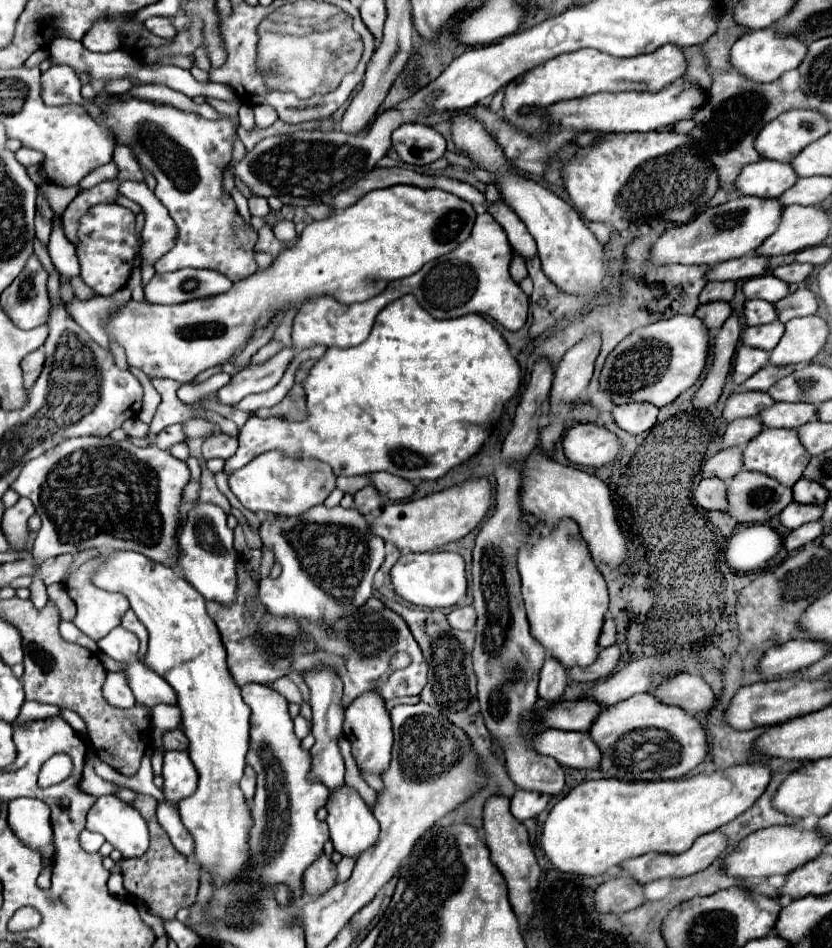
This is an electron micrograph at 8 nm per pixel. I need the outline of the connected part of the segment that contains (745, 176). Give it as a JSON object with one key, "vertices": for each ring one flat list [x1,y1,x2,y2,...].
{"vertices":[[761,159,757,163,745,165,737,189,745,195,755,197,779,197,779,193,785,193,791,185,797,181,797,173,791,167,791,163,775,161,775,159]]}

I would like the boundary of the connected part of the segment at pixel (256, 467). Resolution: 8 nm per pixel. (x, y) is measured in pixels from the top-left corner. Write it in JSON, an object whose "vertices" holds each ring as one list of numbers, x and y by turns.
{"vertices":[[267,451,229,477,229,487,249,511,299,515,323,503,335,489,333,469,317,459,291,459,283,451]]}

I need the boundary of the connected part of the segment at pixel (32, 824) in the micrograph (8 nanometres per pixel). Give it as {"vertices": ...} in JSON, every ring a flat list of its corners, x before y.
{"vertices":[[15,799,9,803,9,825,29,847,41,850,45,862,51,862,54,845,49,823,49,807,37,799]]}

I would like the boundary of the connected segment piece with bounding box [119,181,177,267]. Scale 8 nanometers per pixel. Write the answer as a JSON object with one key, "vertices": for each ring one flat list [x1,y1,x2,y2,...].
{"vertices":[[121,181,119,193,133,199,145,211,145,227,141,231,141,265,153,265,159,257,163,257,177,239,177,225,173,223,169,211,157,201,153,191,141,181]]}

